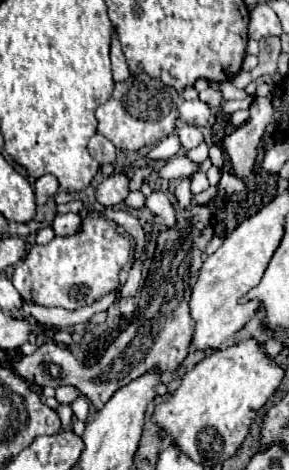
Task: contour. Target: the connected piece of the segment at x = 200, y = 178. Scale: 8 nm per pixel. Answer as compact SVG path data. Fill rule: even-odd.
M196 173L191 179L191 193L193 195L199 194L210 186L208 178L205 173Z

